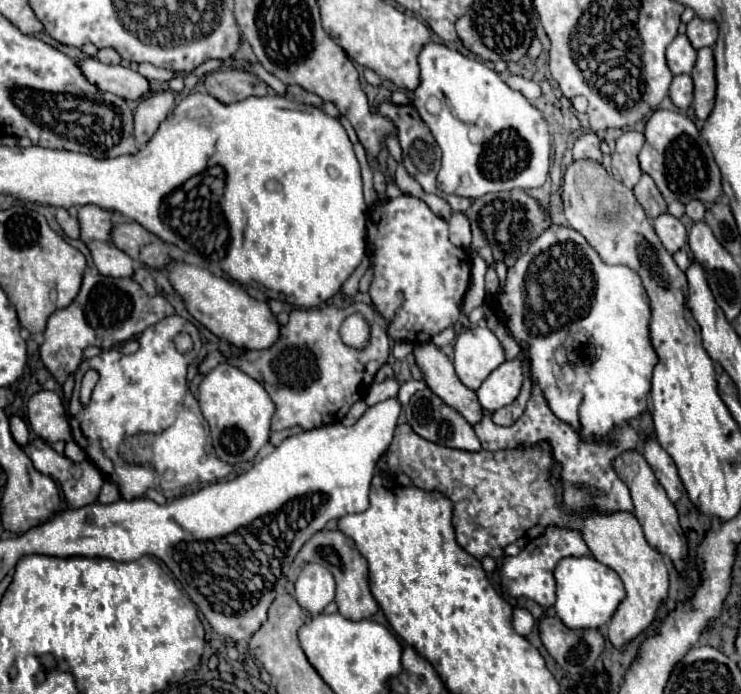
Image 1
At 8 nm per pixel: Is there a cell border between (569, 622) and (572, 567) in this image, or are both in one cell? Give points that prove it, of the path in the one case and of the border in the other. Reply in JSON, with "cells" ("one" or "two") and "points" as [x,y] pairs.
{"cells":"one","points":[[573,622],[581,605]]}

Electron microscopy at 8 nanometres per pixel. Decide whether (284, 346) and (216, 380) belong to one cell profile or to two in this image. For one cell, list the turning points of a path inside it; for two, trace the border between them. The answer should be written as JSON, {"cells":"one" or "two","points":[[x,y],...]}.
{"cells":"two","points":[[204,376],[216,368],[218,364],[228,363],[245,371],[251,377],[258,379]]}

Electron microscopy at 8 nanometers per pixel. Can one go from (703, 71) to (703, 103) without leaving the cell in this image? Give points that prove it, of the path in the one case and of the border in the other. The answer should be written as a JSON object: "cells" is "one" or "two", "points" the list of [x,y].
{"cells":"one","points":[[710,87]]}

